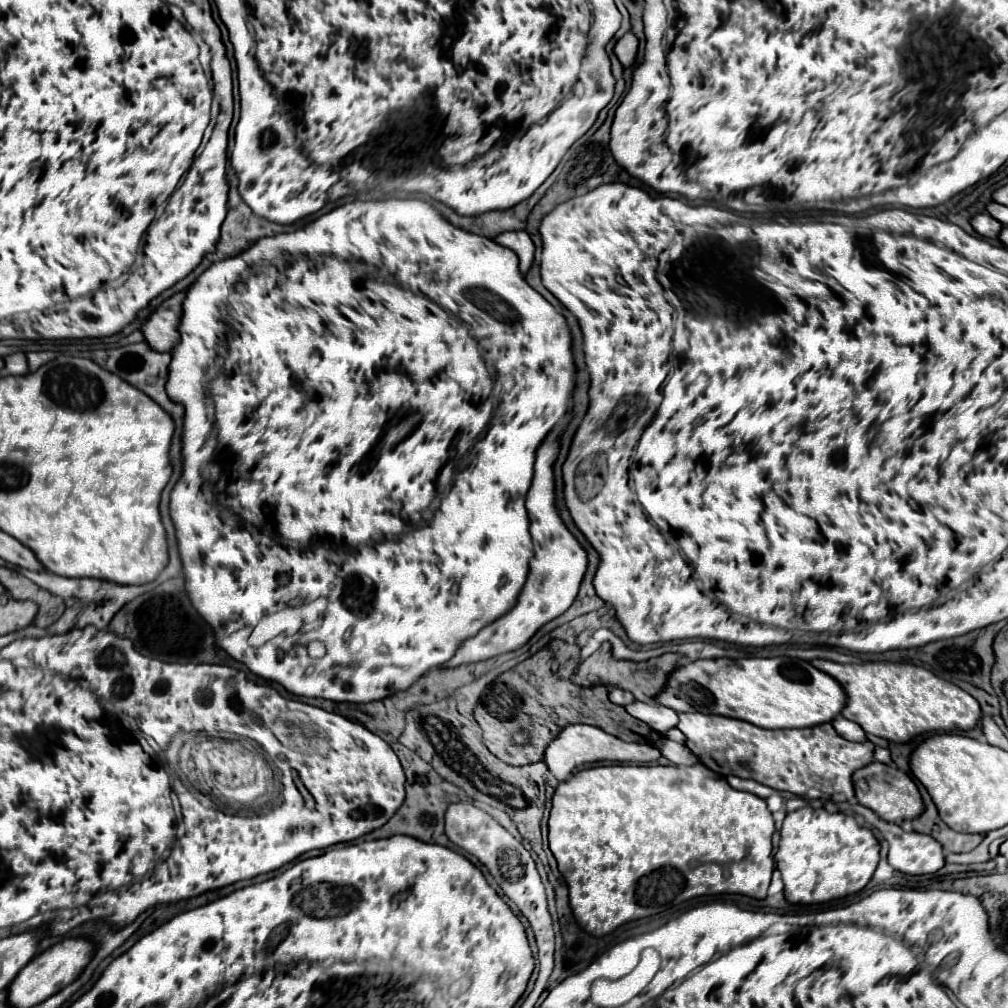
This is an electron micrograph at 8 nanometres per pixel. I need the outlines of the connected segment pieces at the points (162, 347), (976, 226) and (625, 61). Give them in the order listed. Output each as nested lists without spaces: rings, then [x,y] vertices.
[[[176,293],[170,299],[166,299],[142,325],[142,335],[144,341],[154,349],[154,351],[172,351],[172,347],[178,343],[178,323],[180,323],[180,313],[182,313],[182,301],[186,293]]]
[[[986,213],[974,215],[974,217],[970,219],[970,225],[972,225],[972,229],[974,229],[978,235],[982,235],[982,237],[986,237],[986,239],[996,239],[998,233],[1000,233],[1000,229],[1002,229],[1002,225],[998,225],[998,223],[996,223],[992,217],[988,217]]]
[[[626,33],[624,37],[620,37],[614,45],[614,53],[618,57],[618,61],[624,67],[630,67],[636,59],[636,51],[638,51],[638,39],[634,33]]]

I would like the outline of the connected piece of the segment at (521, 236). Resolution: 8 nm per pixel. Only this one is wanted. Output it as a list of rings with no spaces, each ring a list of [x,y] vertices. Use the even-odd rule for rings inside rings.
[[[506,231],[496,237],[496,243],[512,249],[520,259],[520,271],[526,273],[530,269],[530,261],[534,261],[534,243],[526,231]]]

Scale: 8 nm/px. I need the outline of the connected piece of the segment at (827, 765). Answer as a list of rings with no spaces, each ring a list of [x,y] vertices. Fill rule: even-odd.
[[[682,713],[678,729],[686,735],[686,745],[698,757],[698,761],[708,765],[712,771],[720,775],[736,775],[740,779],[754,779],[766,787],[796,795],[804,795],[808,789],[816,787],[827,794],[827,800],[834,793],[844,793],[848,799],[852,799],[852,773],[874,761],[872,741],[846,741],[830,723],[806,729],[770,731],[740,719]]]

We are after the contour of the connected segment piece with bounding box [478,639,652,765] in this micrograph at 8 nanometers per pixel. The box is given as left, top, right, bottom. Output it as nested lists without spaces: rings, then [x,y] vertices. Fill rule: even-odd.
[[[560,639],[550,641],[544,649],[518,663],[510,671],[498,675],[484,695],[480,697],[480,729],[484,745],[508,765],[530,765],[538,763],[544,757],[544,751],[550,741],[558,737],[558,733],[572,723],[586,723],[604,729],[606,733],[622,739],[648,743],[652,739],[652,731],[642,725],[638,719],[630,717],[624,707],[616,707],[608,699],[606,687],[578,687],[570,681],[570,675],[576,671],[580,663],[580,649],[576,645],[568,645]],[[516,731],[530,733],[530,743],[514,745],[510,735]]]

